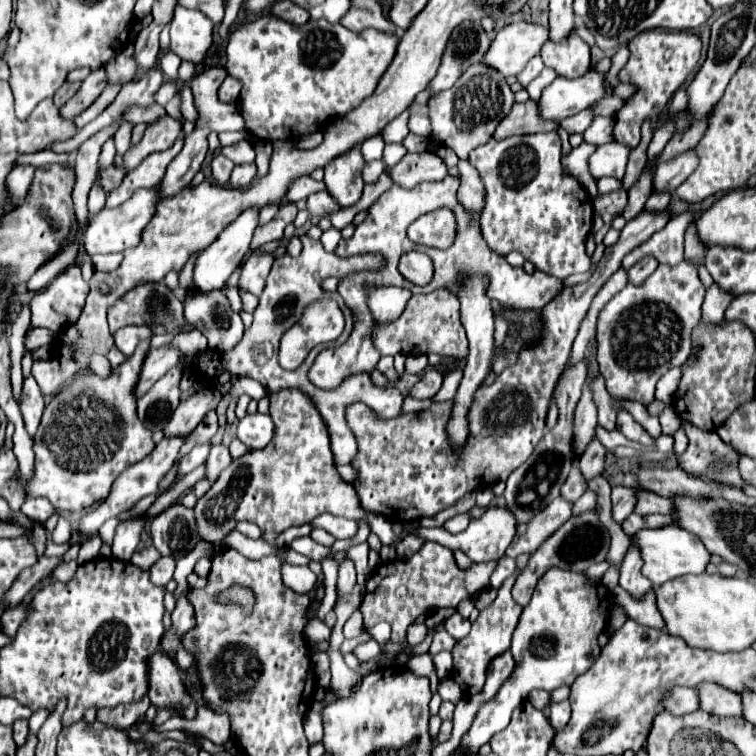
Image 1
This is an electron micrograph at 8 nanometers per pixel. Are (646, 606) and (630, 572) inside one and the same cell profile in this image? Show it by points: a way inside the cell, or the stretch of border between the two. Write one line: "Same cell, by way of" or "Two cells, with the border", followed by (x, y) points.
Two cells, with the border (619, 585), (636, 598), (642, 597), (653, 587)

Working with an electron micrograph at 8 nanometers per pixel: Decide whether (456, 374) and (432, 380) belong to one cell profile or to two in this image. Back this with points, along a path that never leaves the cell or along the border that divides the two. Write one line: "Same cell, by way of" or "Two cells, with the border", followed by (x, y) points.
Two cells, with the border (433, 399), (433, 397), (435, 397), (435, 395), (441, 390), (441, 387), (443, 386), (444, 377)

